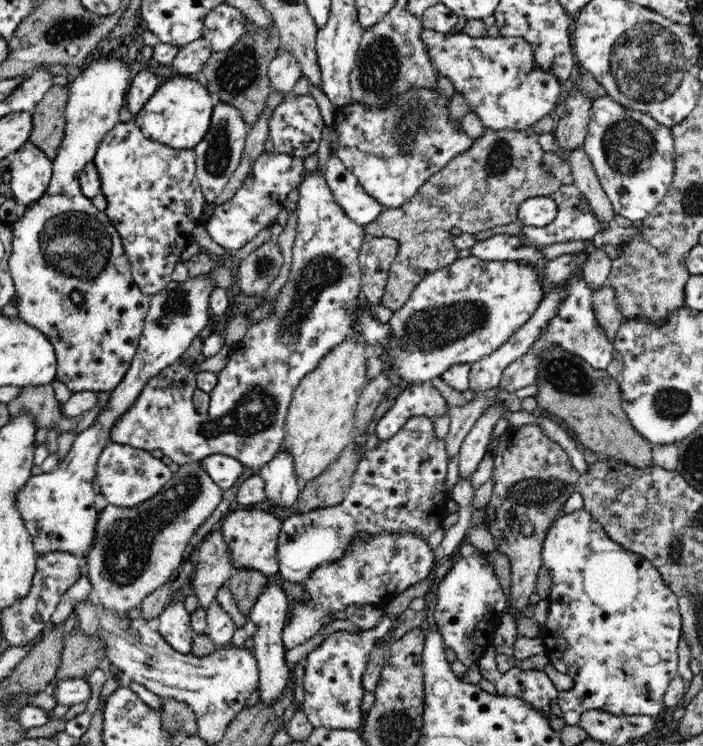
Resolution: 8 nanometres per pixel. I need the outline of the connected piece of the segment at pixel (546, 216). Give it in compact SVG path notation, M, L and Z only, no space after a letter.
M536 196L518 205L517 222L525 229L537 230L551 224L557 215L557 204L551 197Z

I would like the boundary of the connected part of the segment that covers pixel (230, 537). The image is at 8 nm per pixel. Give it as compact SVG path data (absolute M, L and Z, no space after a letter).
M238 507L222 519L219 526L228 541L235 568L256 568L267 577L274 576L279 571L277 548L282 522L274 512L250 507Z

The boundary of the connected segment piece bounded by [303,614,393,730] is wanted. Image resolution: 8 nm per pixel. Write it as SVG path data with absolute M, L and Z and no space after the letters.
M382 616L372 630L346 632L340 630L324 637L324 643L310 652L306 658L306 668L303 675L305 698L303 712L314 728L358 730L365 713L360 709L364 694L361 682L369 654L385 638L393 626L393 618Z

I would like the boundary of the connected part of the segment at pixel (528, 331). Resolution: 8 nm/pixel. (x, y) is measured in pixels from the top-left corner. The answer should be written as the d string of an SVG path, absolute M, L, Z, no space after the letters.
M566 286L564 288L556 288L552 292L545 294L539 307L534 311L534 314L520 327L502 346L498 347L490 356L486 356L471 366L470 372L470 389L474 392L477 390L484 390L496 386L501 381L501 376L504 370L517 358L520 358L523 354L530 352L532 341L541 335L541 332L545 329L548 319L551 319L556 312L559 305L561 296L566 292Z

